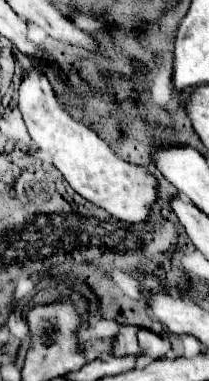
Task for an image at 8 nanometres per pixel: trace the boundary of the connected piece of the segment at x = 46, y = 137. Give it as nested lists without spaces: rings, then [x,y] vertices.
[[[33,63],[33,67],[23,75],[19,87],[19,109],[23,121],[35,145],[53,157],[53,165],[63,173],[67,183],[83,199],[105,209],[113,217],[127,223],[143,223],[149,219],[153,203],[159,199],[159,185],[153,173],[143,165],[129,163],[121,159],[107,141],[103,141],[95,131],[83,123],[73,121],[55,101],[55,93],[47,79],[43,63]]]

